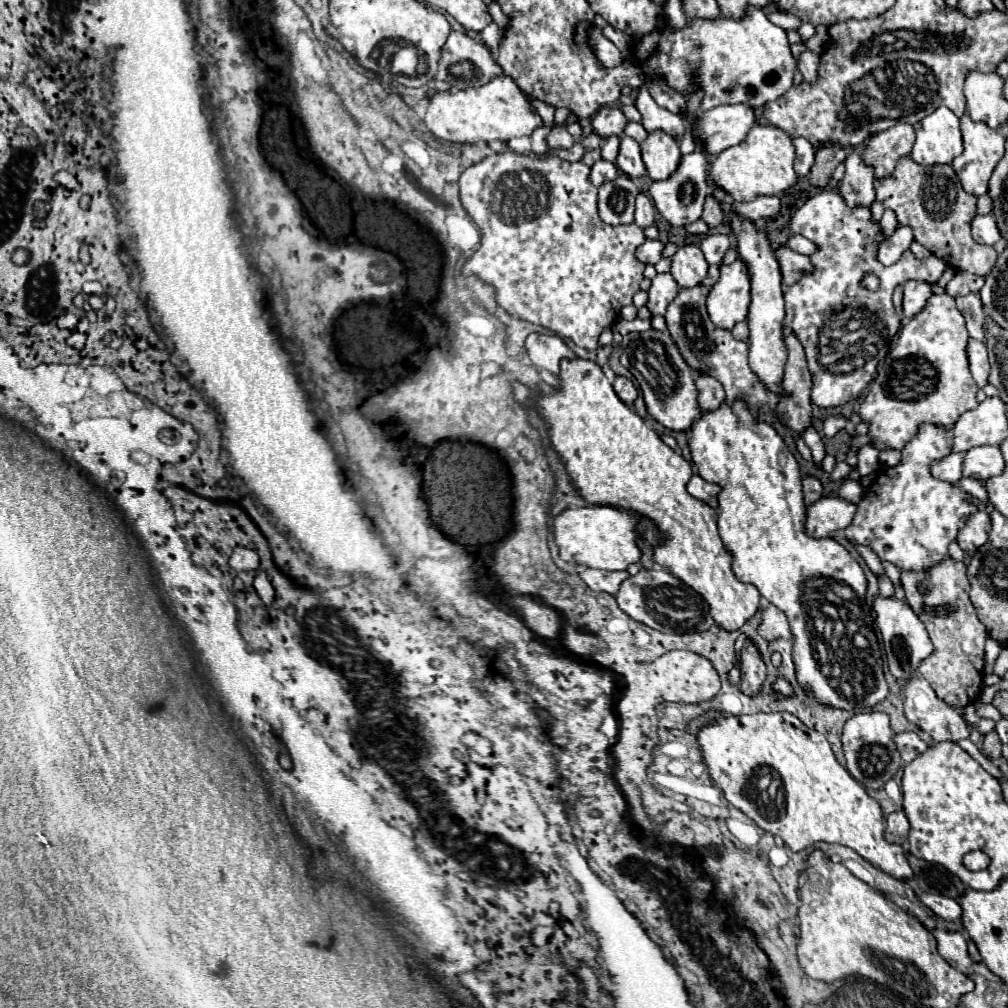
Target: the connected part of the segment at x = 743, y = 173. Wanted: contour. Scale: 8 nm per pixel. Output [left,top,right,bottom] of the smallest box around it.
[710,125,798,201]

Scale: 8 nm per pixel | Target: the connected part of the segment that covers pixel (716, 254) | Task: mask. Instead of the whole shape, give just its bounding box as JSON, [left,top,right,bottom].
[700,235,730,265]

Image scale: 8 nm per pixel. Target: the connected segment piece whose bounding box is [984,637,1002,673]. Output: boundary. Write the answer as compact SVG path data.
M988 637L986 639L986 665L984 665L984 671L986 673L992 673L992 667L994 667L994 661L996 661L996 657L998 657L998 653L1000 653L1000 643L996 643L992 637Z

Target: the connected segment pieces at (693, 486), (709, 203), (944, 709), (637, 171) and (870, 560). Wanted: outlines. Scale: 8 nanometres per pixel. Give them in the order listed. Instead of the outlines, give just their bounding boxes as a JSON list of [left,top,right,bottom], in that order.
[[688,475,720,507],[702,195,724,227],[904,677,970,741],[616,135,646,177],[856,545,886,577]]

